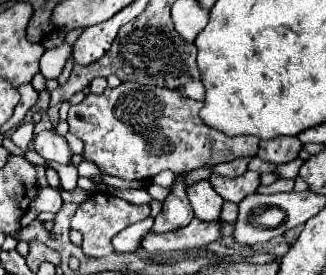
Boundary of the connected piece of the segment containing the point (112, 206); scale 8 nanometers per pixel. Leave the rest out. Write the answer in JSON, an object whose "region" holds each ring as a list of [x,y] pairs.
{"region":[[[92,194],[86,202],[82,202],[72,218],[72,228],[78,230],[84,240],[82,240],[82,252],[90,258],[102,258],[114,252],[112,248],[112,238],[124,230],[124,226],[130,226],[134,222],[140,222],[150,216],[150,206],[148,204],[128,204],[126,200],[120,200],[116,196],[108,194]]]}

